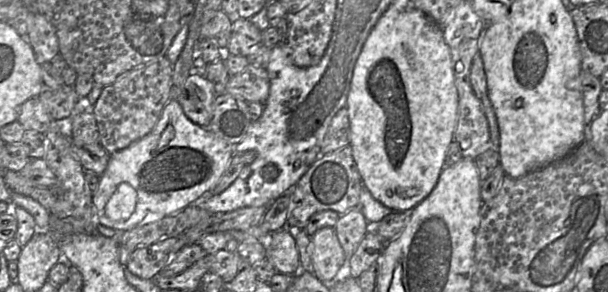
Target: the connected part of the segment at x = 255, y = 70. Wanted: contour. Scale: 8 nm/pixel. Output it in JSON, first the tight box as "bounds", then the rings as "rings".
{"bounds":[225,65,270,103],"rings":[[[248,65],[239,74],[231,76],[225,93],[249,102],[264,103],[269,95],[270,80],[265,68]]]}

